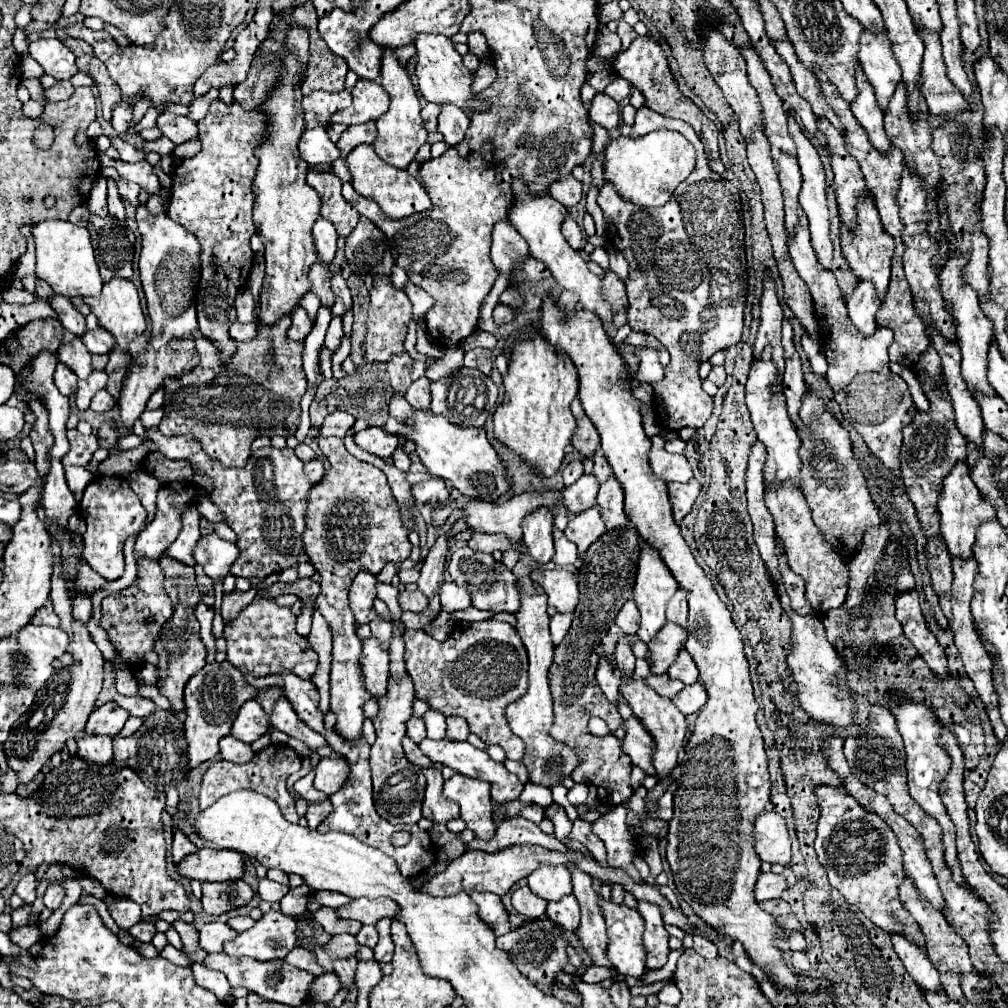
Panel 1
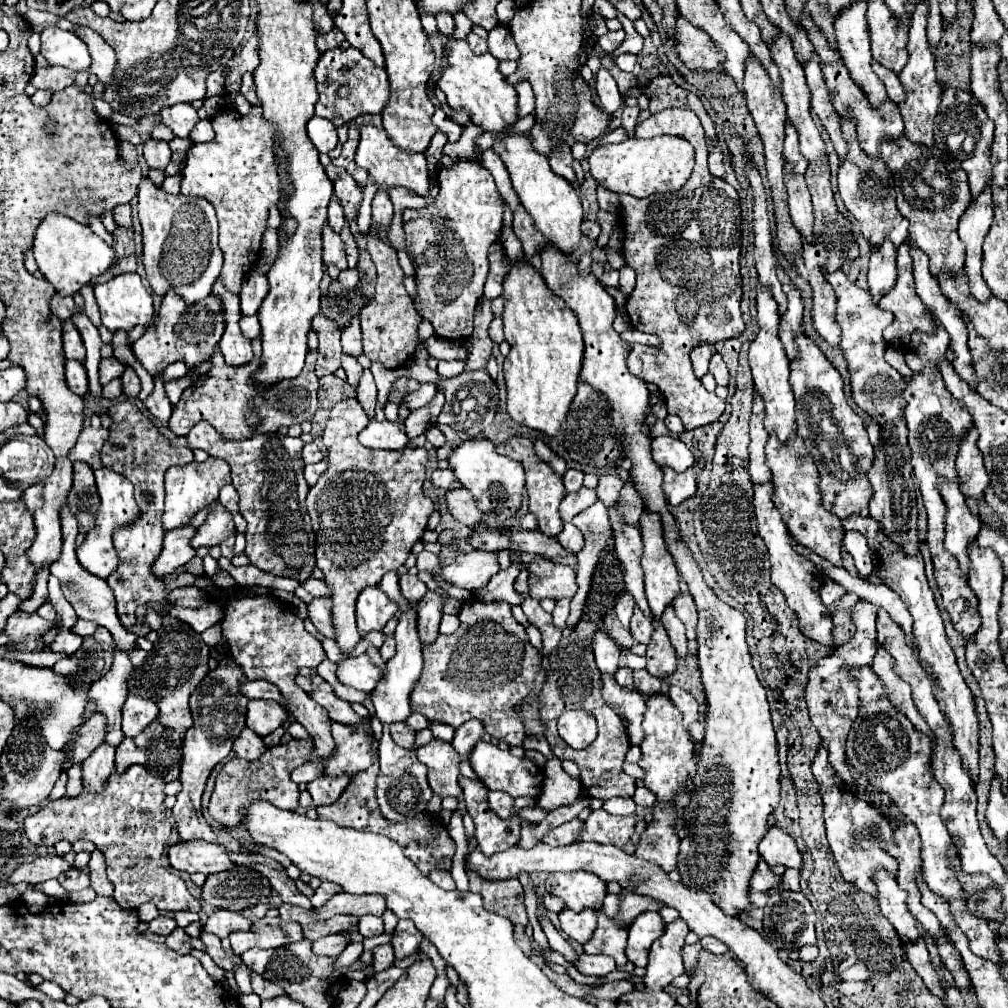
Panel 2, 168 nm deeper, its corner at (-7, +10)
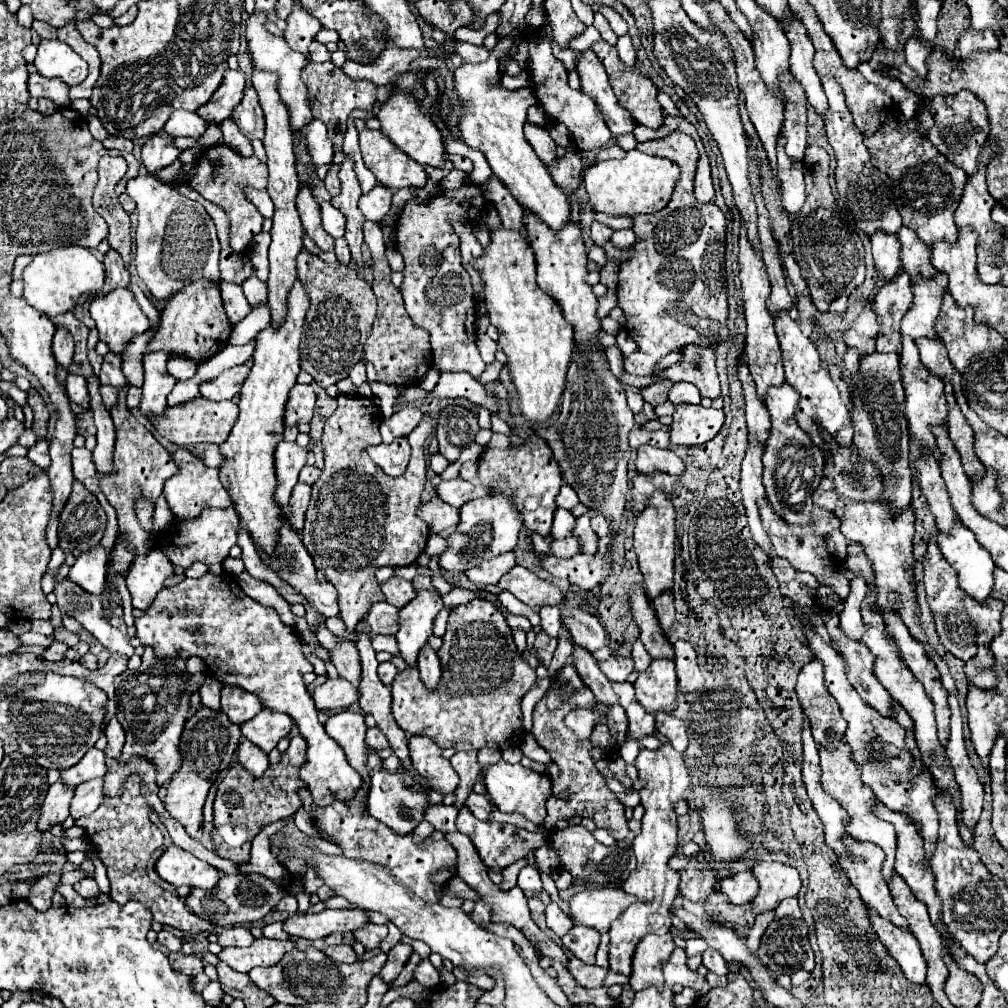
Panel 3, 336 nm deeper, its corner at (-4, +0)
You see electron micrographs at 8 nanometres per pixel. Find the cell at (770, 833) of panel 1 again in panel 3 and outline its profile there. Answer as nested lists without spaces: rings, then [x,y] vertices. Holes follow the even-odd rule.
[[[757,862],[753,874],[759,880],[759,894],[751,902],[755,914],[773,910],[783,898],[795,896],[801,888],[799,872],[783,862]]]

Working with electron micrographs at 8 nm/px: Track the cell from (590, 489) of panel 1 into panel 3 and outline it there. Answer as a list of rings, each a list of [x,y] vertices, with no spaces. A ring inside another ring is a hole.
[[[557,508],[555,512],[555,518],[553,518],[553,528],[551,528],[551,536],[553,538],[565,538],[565,536],[571,536],[573,528],[575,528],[575,516],[565,510],[565,508]]]

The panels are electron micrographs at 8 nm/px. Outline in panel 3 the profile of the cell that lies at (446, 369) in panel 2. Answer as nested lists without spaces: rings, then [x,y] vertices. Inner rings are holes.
[[[345,394],[337,396],[339,406],[333,412],[331,418],[325,420],[323,428],[323,454],[325,454],[325,466],[321,470],[319,480],[313,484],[313,494],[311,502],[305,514],[305,526],[303,526],[303,544],[307,552],[311,554],[315,568],[323,570],[327,580],[337,588],[339,592],[339,616],[345,622],[349,632],[355,632],[355,626],[363,620],[371,604],[383,602],[385,596],[375,580],[375,570],[381,566],[409,566],[413,564],[419,554],[423,552],[427,538],[429,538],[429,528],[427,524],[417,516],[417,510],[421,506],[421,492],[427,482],[427,462],[423,454],[423,444],[429,438],[429,434],[435,428],[433,416],[423,414],[419,426],[407,436],[411,444],[411,460],[403,476],[393,478],[387,476],[375,462],[367,456],[365,446],[382,443],[380,434],[380,424],[383,416],[378,406],[375,406],[369,398],[347,398]]]

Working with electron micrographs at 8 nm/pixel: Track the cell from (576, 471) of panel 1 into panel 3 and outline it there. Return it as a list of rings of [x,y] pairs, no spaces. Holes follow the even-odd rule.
[[[563,484],[563,486],[561,486],[561,492],[559,492],[559,496],[557,496],[557,506],[559,506],[559,508],[567,508],[567,510],[571,510],[571,508],[577,506],[577,504],[579,504],[577,492],[575,492],[571,486]]]

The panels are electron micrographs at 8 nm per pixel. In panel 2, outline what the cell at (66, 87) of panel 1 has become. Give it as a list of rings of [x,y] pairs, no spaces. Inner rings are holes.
[[[46,66],[46,68],[36,68],[34,76],[32,76],[32,84],[38,90],[64,90],[66,86],[70,86],[74,82],[76,72],[74,70],[66,70],[60,66]]]

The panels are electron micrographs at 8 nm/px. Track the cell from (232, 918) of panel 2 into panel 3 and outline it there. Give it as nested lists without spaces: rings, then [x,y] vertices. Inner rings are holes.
[[[245,926],[223,928],[223,930],[219,930],[219,932],[209,934],[207,938],[209,938],[209,942],[221,944],[223,948],[225,948],[225,946],[249,946],[249,944],[255,940]]]

